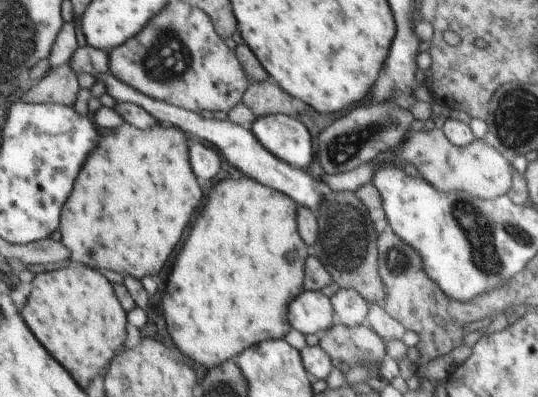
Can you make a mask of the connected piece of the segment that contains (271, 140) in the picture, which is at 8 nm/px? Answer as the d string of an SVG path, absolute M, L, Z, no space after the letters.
M257 117L250 132L270 154L291 167L306 170L313 162L315 142L298 117Z

